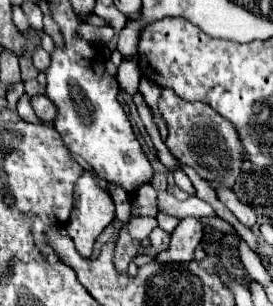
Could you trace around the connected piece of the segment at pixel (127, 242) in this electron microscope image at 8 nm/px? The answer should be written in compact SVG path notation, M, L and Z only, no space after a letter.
M124 226L122 234L118 238L118 246L116 246L116 266L118 266L118 270L126 270L130 260L138 254L138 250L140 250L140 242L130 238L126 234L126 226Z

